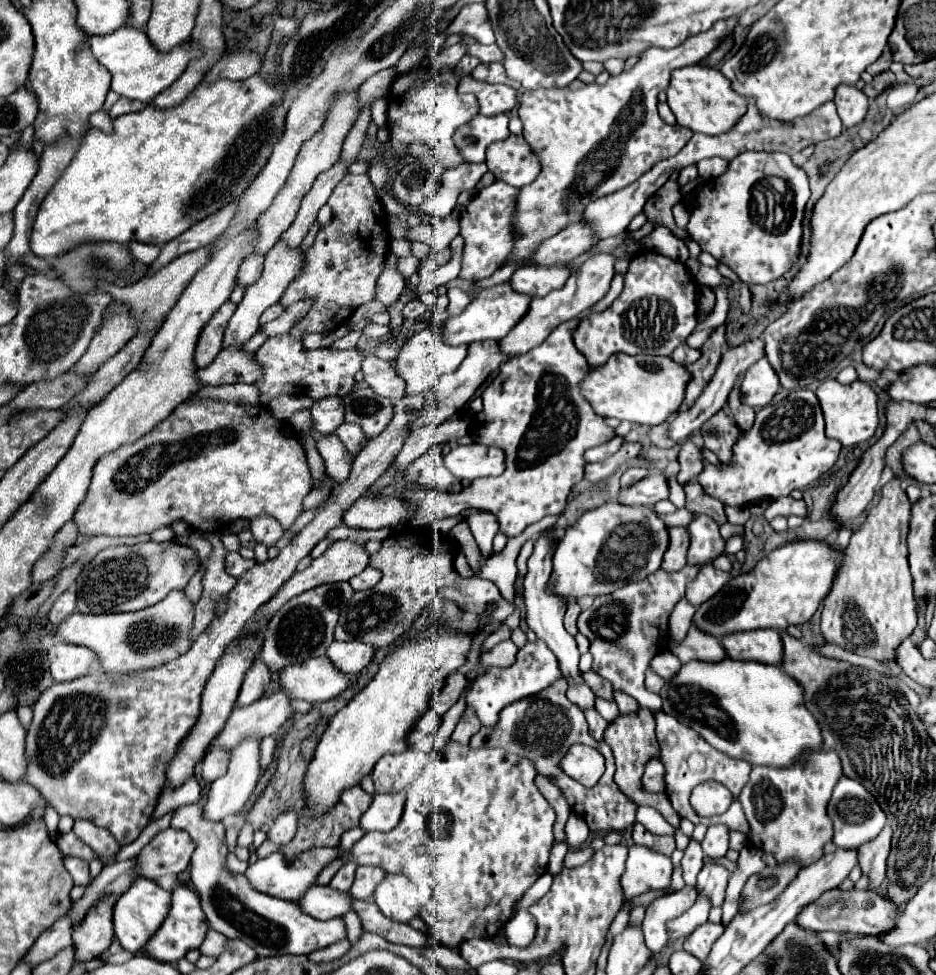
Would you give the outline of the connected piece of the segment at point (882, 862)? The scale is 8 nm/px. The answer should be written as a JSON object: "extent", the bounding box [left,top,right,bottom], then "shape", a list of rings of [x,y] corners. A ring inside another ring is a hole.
{"extent":[859,826,891,890],"shape":[[[885,826],[883,832],[873,840],[873,844],[865,844],[865,848],[859,848],[859,868],[861,872],[871,880],[869,888],[875,890],[883,884],[885,872],[887,872],[887,856],[891,850],[891,828]]]}

